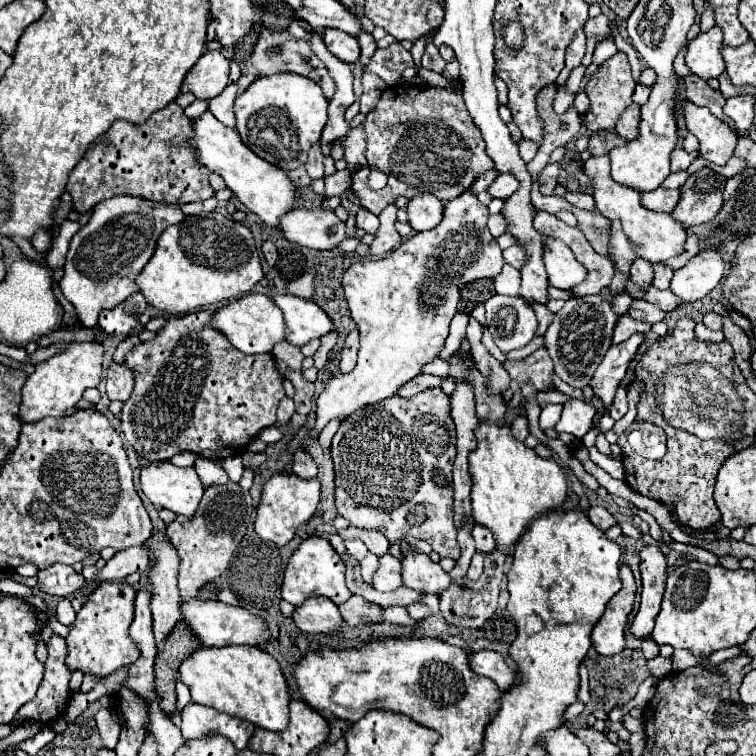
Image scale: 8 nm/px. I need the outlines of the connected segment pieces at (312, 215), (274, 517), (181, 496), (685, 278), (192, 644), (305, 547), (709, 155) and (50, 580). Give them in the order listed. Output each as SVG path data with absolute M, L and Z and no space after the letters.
M303 207L283 215L277 233L289 243L323 251L335 249L337 243L345 239L345 223L341 223L333 211Z
M279 471L271 475L271 479L267 479L261 489L261 499L259 499L257 517L255 517L255 533L263 541L271 541L277 547L283 547L293 539L295 531L313 517L313 513L317 511L317 503L319 503L319 479L317 477L301 479L301 477L295 477L293 471L289 473Z
M161 463L159 467L149 465L141 469L141 489L145 493L145 497L161 507L161 509L169 509L175 515L185 515L191 517L197 511L197 505L203 497L203 485L199 481L199 475L195 473L193 467L177 467L173 463Z
M705 249L699 251L689 263L675 271L671 279L671 291L683 303L695 303L709 295L725 277L725 261L719 251Z
M181 621L175 625L173 633L169 633L163 645L159 647L155 659L155 689L157 689L157 703L167 715L177 715L175 683L179 675L179 665L199 647L201 647L199 639Z
M307 537L297 551L291 555L287 569L283 573L283 585L281 585L281 597L289 601L291 605L301 605L309 597L323 595L331 599L335 605L345 603L353 593L349 591L345 583L345 563L335 553L331 543L325 537Z
M691 101L681 103L681 113L687 131L699 139L699 155L715 165L725 165L737 145L737 135L729 125L717 119L707 107L697 107Z
M55 563L47 569L41 569L37 573L37 579L39 579L37 583L39 591L57 597L67 597L85 583L81 573L77 573L71 565L63 565L63 563Z

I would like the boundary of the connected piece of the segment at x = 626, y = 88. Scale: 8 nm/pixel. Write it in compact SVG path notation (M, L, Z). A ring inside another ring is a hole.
M615 53L611 59L607 59L603 65L599 65L599 69L591 75L591 79L585 85L585 93L591 101L591 107L589 107L587 115L583 117L583 125L593 133L613 129L615 123L619 121L623 109L627 109L633 103L631 101L633 89L635 89L635 83L631 77L631 65L627 61L627 55Z

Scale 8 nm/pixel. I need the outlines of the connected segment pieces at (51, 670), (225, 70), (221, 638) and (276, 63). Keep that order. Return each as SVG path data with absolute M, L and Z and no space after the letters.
M55 633L47 641L49 657L45 661L45 681L41 681L41 687L39 687L35 699L29 701L15 715L11 725L21 725L25 721L49 725L49 721L55 721L57 715L61 717L65 713L67 703L71 699L71 693L69 693L71 671L63 663L65 653L67 653L67 645L61 641L63 639Z
M203 53L185 75L181 91L193 93L197 99L211 99L225 89L229 79L229 61L221 53Z
M193 599L193 601L187 601L181 605L181 613L183 613L183 621L193 629L193 633L201 639L201 645L205 645L205 647L225 647L225 645L259 647L265 641L269 641L267 623L259 615L255 615L243 607L231 607L221 601Z
M263 29L257 43L255 43L255 49L253 49L253 55L251 55L251 61L253 61L253 67L257 69L257 75L261 77L267 77L271 73L299 73L311 81L315 81L327 99L333 97L335 93L335 85L327 73L327 69L323 67L323 63L313 55L309 43L305 39L295 39L293 35L289 35L287 31L267 31Z

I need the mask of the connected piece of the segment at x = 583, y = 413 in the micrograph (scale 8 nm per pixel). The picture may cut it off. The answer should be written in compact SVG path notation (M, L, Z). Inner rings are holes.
M571 399L569 403L563 405L561 421L557 423L555 431L557 433L571 433L577 439L581 439L591 429L593 415L595 415L595 409L591 405L587 405L585 401Z

